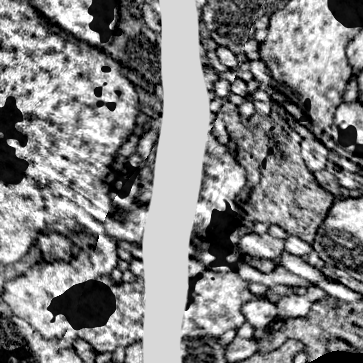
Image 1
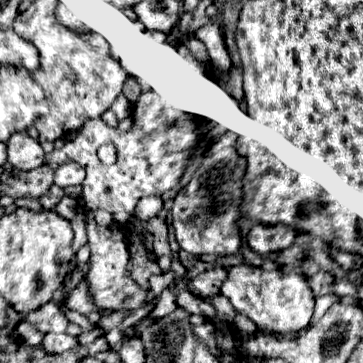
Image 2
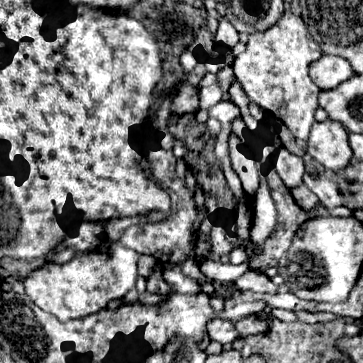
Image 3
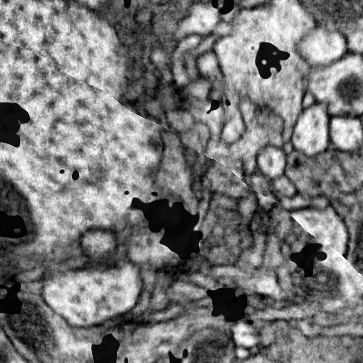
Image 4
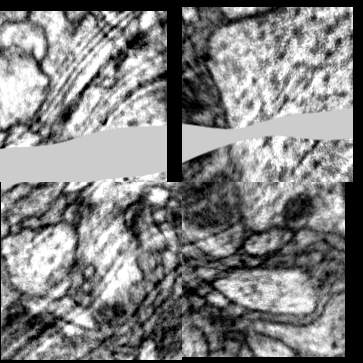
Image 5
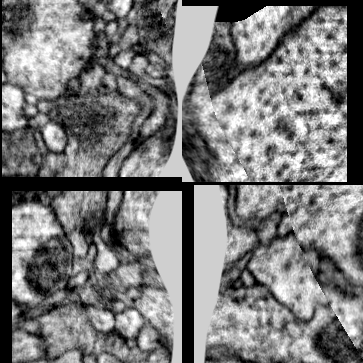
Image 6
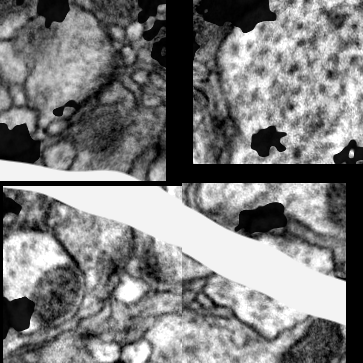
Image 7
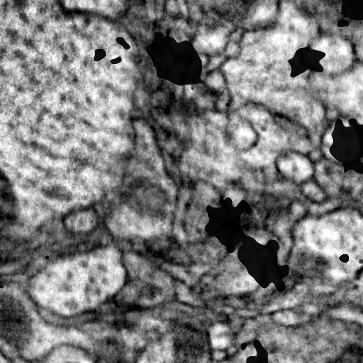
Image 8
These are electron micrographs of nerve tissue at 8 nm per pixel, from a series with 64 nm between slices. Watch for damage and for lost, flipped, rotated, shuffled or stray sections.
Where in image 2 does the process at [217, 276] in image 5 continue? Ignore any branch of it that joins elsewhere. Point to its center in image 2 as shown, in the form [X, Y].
[207, 284]

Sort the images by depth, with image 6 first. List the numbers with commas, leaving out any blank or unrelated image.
6, 7, 1, 3, 4, 8, 2, 5

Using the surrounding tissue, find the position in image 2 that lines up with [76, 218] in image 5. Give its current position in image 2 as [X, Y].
[72, 214]

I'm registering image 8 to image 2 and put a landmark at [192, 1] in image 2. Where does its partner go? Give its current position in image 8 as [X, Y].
[180, 23]

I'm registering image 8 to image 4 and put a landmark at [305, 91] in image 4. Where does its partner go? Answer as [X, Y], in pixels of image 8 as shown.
[326, 102]

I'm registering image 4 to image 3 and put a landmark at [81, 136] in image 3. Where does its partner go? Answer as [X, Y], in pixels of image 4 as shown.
[93, 141]

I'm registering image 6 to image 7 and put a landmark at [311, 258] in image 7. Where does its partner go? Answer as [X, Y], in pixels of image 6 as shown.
[345, 308]

